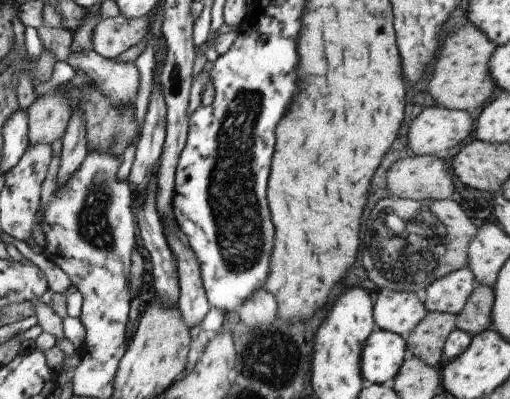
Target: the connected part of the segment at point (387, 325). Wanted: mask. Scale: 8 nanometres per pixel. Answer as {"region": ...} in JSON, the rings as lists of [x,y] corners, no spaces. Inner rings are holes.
{"region":[[[390,290],[378,294],[375,301],[377,328],[404,337],[408,337],[427,314],[423,296],[415,292]]]}

